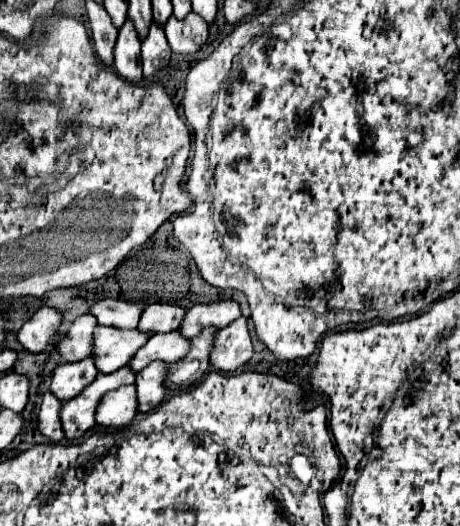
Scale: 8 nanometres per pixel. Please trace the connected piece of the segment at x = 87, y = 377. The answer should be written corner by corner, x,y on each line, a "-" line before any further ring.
91,357
77,361
77,363
67,363
67,365
57,365
51,377
49,391
59,399
59,401
69,401
79,391
83,391
97,375
95,363

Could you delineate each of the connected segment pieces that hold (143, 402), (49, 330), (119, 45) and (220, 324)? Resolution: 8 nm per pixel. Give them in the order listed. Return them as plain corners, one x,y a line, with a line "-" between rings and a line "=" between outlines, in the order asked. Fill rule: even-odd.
157,361
149,363
143,371
137,373
135,383
137,383
139,413
153,411
165,399
165,393
167,393
165,373
167,373
167,365
157,363
=
43,307
33,315
33,319
29,319
17,331
17,341
23,345
25,351
41,353
47,347
47,343
55,337
59,325
61,325
61,313
57,313
51,307
=
127,17
123,27
119,29
117,35
117,43
115,43
115,51
113,51
113,67
117,69
117,73
129,81
141,81
141,63
139,63
139,55
141,55
141,39
135,31
135,25
131,23
131,19
=
219,301
211,305
193,305
185,317
183,325
179,325
179,333
183,333
185,339
191,339
193,335
199,335
203,327
215,327
223,329
231,325
241,315
241,309
235,301

